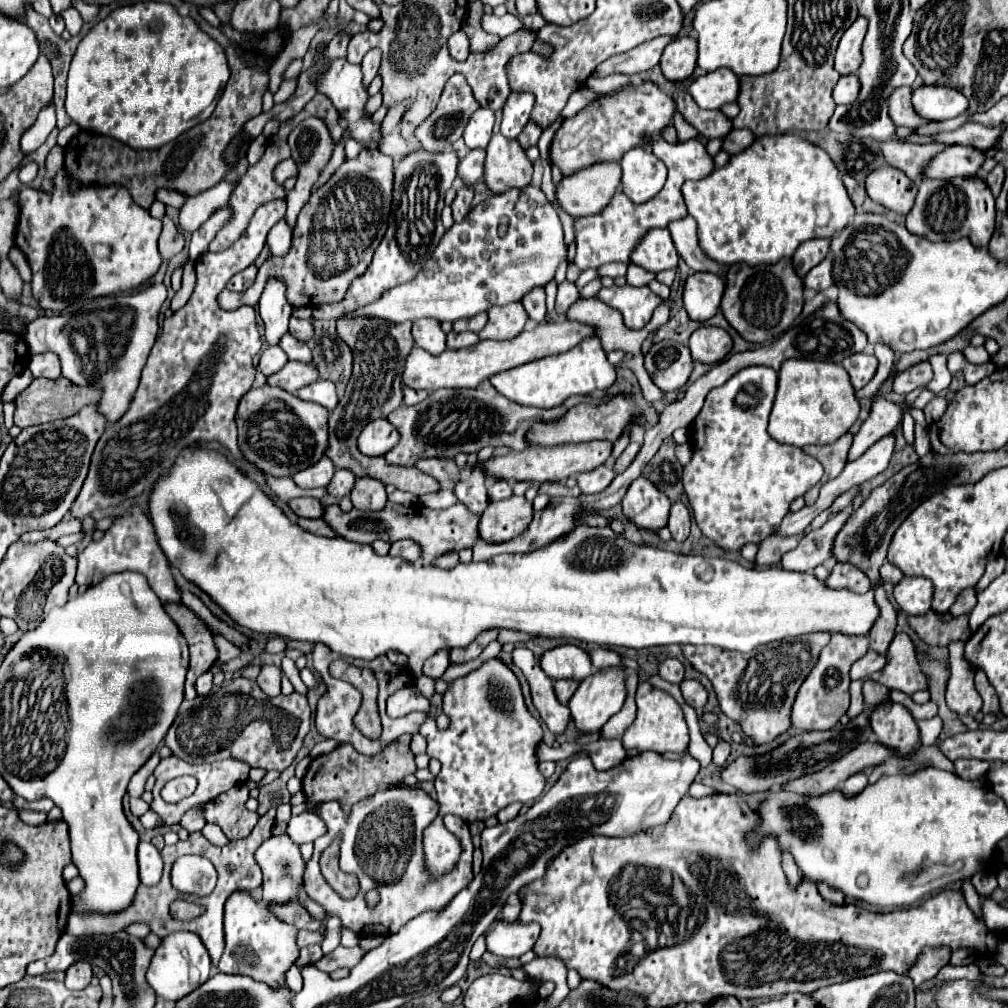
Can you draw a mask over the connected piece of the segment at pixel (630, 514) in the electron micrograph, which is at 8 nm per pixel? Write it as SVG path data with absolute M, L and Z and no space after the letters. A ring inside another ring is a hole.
M645 477L635 479L623 499L623 515L639 529L657 533L667 525L671 501Z

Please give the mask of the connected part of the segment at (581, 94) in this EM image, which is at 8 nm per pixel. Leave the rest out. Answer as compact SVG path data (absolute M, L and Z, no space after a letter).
M575 91L571 97L569 97L569 103L565 105L565 109L563 109L563 117L573 117L575 113L579 113L585 105L589 105L595 97L597 97L599 93L593 93L593 91Z

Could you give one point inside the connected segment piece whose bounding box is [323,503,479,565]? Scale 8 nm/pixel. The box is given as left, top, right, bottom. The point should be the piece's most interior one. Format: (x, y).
(437, 532)

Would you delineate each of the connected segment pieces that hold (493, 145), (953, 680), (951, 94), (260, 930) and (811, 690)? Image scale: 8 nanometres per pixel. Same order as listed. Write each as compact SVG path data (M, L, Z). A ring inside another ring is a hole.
M501 133L493 135L487 145L483 181L493 193L503 193L509 187L529 185L533 165L521 145Z
M963 641L949 645L951 677L947 683L947 707L957 715L977 715L981 711L981 697L973 685L973 665L965 661Z
M921 85L913 91L913 107L919 117L927 121L945 121L961 115L967 109L963 93L951 87Z
M235 891L225 901L225 951L219 959L219 971L249 975L255 981L267 981L275 987L285 979L283 973L299 955L295 937L297 929L277 919L265 903L257 903L247 891Z
M833 635L829 645L823 647L819 661L799 687L799 693L795 697L795 705L791 707L791 723L795 729L803 731L827 731L833 729L841 715L849 707L849 667L855 663L863 653L869 651L867 637L843 637Z

